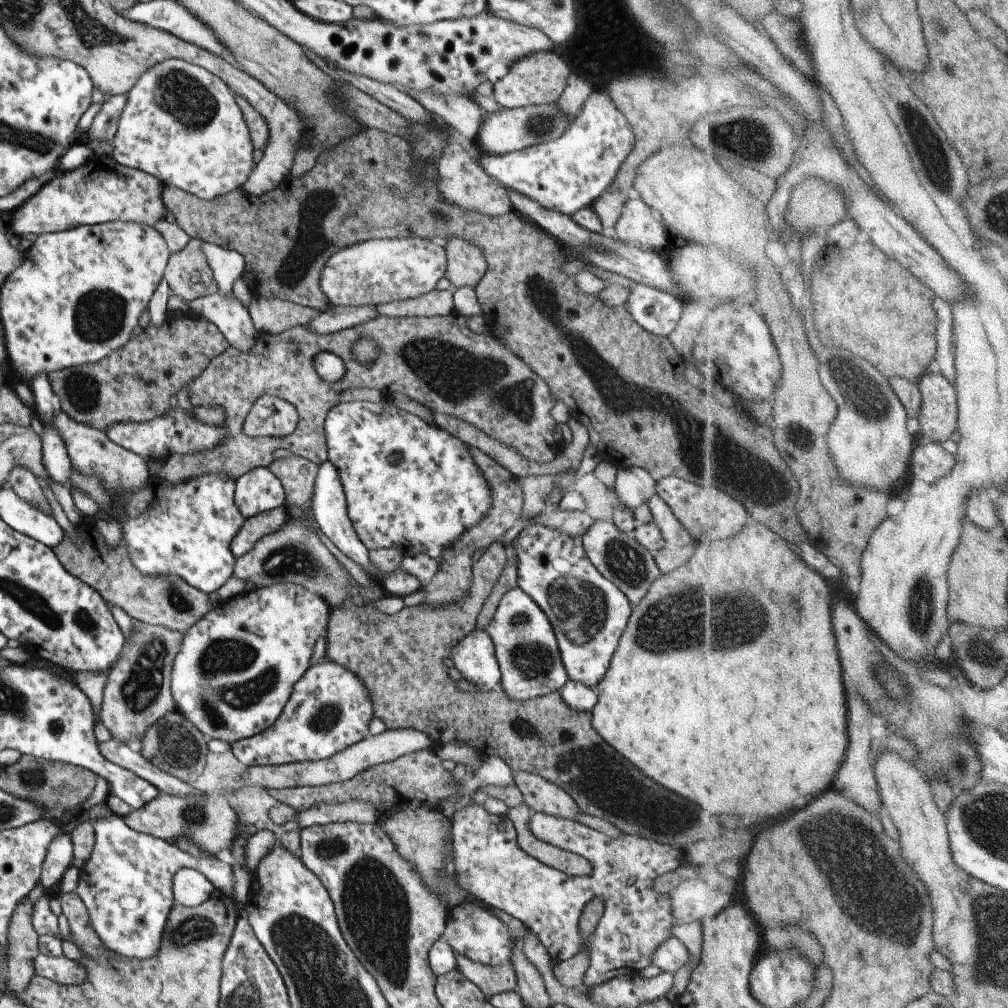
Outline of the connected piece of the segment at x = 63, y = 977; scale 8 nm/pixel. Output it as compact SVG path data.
M62 954L59 957L37 955L33 973L62 985L80 985L86 980L86 968L77 961L65 958Z

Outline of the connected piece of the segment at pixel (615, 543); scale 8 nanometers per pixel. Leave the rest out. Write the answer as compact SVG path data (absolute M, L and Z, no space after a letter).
M595 519L582 537L582 547L599 574L612 582L628 600L631 609L645 596L651 583L660 575L654 557L630 533L621 532L612 522Z

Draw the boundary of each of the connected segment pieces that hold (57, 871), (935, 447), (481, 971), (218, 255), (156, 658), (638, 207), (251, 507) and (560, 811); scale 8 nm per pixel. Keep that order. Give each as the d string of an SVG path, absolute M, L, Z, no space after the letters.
M59 833L47 847L41 868L41 888L53 888L60 882L63 873L71 865L71 837L69 833Z
M923 441L914 448L910 473L932 485L951 474L957 461L957 456L949 454L940 443Z
M454 952L454 957L458 971L478 986L486 997L515 990L516 974L509 961L502 962L501 965L484 965L458 952Z
M202 242L202 251L217 283L217 293L222 295L232 293L231 284L236 278L241 277L244 271L244 258L237 251L213 243Z
M134 621L132 633L124 650L110 668L99 704L98 718L109 731L111 738L121 742L137 739L140 744L141 737L156 720L159 720L164 714L175 712L176 706L170 691L170 672L182 638L183 635L179 631Z
M630 198L625 201L611 235L639 248L659 250L665 246L667 232L663 230L653 210L641 198Z
M259 465L234 482L232 499L241 512L241 518L248 519L263 511L283 506L284 490L267 465Z
M520 770L510 773L523 802L532 813L545 813L577 822L575 816L579 812L578 806L565 789L538 774Z

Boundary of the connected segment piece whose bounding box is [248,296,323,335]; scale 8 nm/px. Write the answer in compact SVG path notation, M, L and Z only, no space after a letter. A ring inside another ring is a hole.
M259 296L251 297L248 308L251 313L254 327L256 328L258 334L269 333L272 335L283 332L284 330L297 325L305 325L309 323L309 318L311 318L312 314L319 314L319 312L323 312L315 311L309 307L304 307L289 301L276 298L268 299Z

